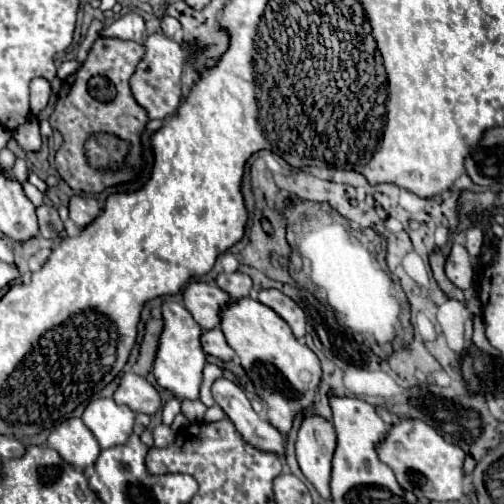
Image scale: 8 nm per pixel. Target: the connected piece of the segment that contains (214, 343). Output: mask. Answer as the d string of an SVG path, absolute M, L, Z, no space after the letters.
M219 327L201 333L201 347L205 353L219 357L223 361L229 361L235 357L235 351L229 347L229 343L227 343L227 339Z

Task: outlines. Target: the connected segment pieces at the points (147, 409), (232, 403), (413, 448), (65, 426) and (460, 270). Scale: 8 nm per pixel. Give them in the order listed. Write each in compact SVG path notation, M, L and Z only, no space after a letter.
M123 373L119 387L113 395L115 403L131 407L135 413L147 413L153 415L161 407L161 399L157 389L141 375L135 373Z
M221 377L213 383L211 393L213 393L215 403L235 423L237 431L243 435L243 439L247 443L251 443L253 447L257 447L261 451L273 451L273 453L285 451L285 441L279 435L279 431L271 423L259 419L259 415L253 411L251 403L247 399L247 395L243 393L243 389L237 383Z
M401 419L391 425L387 437L377 443L377 455L393 469L397 483L417 497L431 495L431 499L437 497L437 501L463 497L463 449L447 443L429 423L423 423L421 419Z
M71 417L55 427L49 435L49 447L79 469L91 467L101 451L99 443L95 443L95 435L87 431L87 425L79 417Z
M457 241L451 247L451 253L449 253L447 263L445 263L445 271L447 271L447 277L459 289L469 289L471 287L473 265L471 265L471 259L467 255L467 249L461 243L457 243Z

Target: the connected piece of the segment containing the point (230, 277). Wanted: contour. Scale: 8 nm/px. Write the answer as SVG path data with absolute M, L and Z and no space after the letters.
M235 271L235 273L219 273L217 275L217 285L227 291L231 295L231 299L241 299L245 295L249 295L253 283L251 283L251 277L241 273L241 271Z

